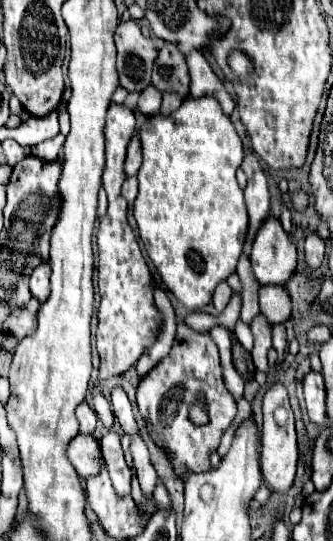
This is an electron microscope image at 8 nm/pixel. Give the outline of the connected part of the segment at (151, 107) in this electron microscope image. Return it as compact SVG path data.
M149 85L145 91L141 91L139 103L137 103L139 111L145 113L145 115L155 115L155 113L159 113L159 109L161 109L161 97L163 97L163 93L157 91L157 87Z

